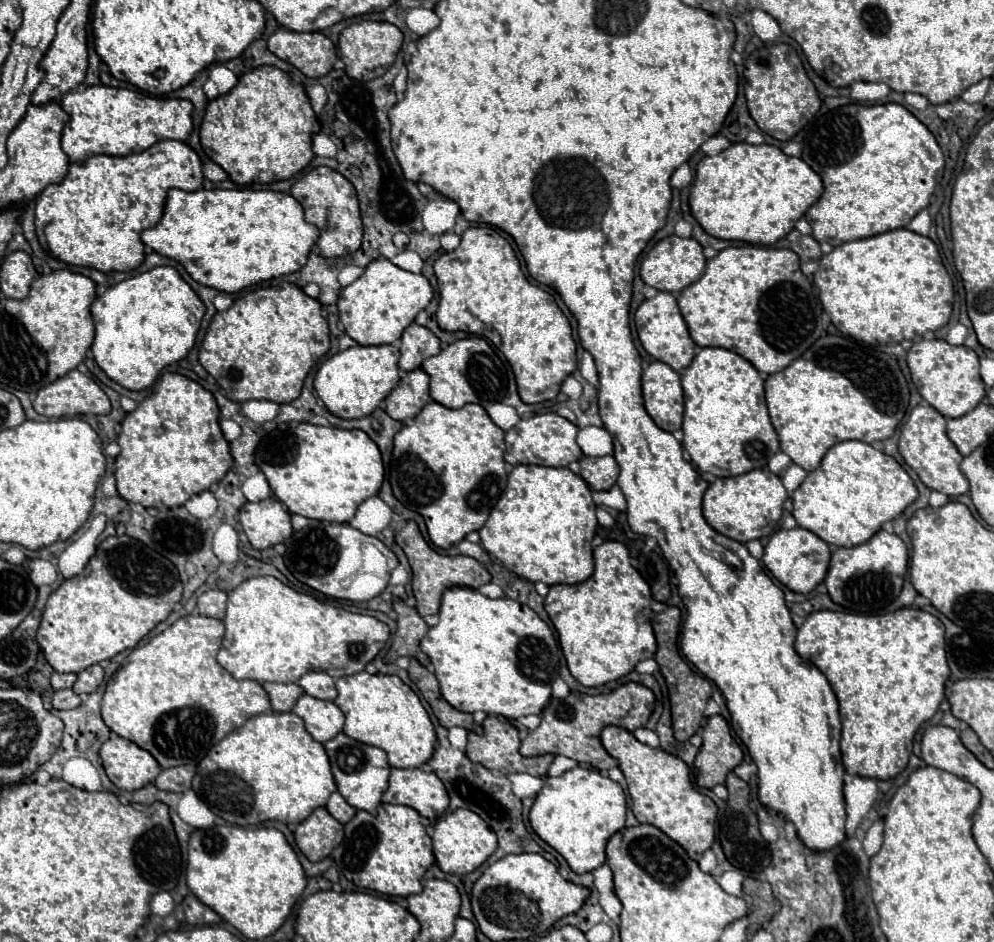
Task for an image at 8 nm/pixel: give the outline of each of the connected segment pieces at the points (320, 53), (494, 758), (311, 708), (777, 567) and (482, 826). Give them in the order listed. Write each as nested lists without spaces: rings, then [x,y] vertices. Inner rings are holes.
[[[278,28],[268,38],[268,50],[290,62],[308,78],[322,78],[336,60],[334,44],[320,32],[290,32]]]
[[[488,716],[482,724],[484,734],[468,734],[468,746],[466,746],[466,756],[486,768],[490,768],[492,772],[502,772],[502,774],[512,774],[512,772],[526,772],[532,776],[546,776],[548,766],[552,764],[554,756],[546,754],[546,756],[538,756],[538,758],[524,758],[520,756],[518,748],[520,748],[520,738],[518,738],[518,730],[510,724],[500,720],[498,716]],[[508,724],[508,726],[506,726]]]
[[[308,694],[298,698],[292,712],[304,720],[308,734],[322,744],[334,738],[344,726],[344,714],[334,702],[318,700]]]
[[[798,526],[792,530],[782,528],[768,540],[762,562],[780,584],[784,584],[792,592],[809,594],[826,576],[828,562],[830,562],[830,546],[824,540],[820,540],[816,534],[812,534],[810,530],[804,530]]]
[[[458,808],[450,814],[444,814],[438,818],[438,822],[432,828],[432,850],[436,864],[440,866],[442,872],[450,874],[470,874],[474,872],[480,864],[486,862],[486,858],[496,850],[496,834],[488,828],[488,824],[474,814],[472,810]]]

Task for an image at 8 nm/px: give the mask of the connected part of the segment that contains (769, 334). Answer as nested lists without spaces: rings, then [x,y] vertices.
[[[752,244],[724,248],[718,256],[706,262],[704,276],[680,292],[678,306],[696,346],[718,346],[732,350],[746,358],[762,374],[784,370],[792,360],[802,356],[824,330],[822,308],[818,312],[818,300],[812,294],[812,284],[800,272],[798,256],[788,248]]]

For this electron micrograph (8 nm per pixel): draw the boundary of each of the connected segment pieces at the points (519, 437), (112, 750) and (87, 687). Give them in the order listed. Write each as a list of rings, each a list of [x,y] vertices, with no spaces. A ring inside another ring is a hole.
[[[554,412],[524,418],[506,432],[504,460],[514,466],[516,464],[538,464],[538,466],[554,466],[554,468],[568,466],[570,462],[582,458],[582,450],[576,444],[576,434],[578,434],[578,426],[570,424],[566,418]]]
[[[116,734],[102,744],[100,758],[106,776],[120,790],[138,790],[152,784],[162,770],[150,752]]]
[[[94,664],[94,666],[78,672],[78,680],[76,680],[76,684],[72,686],[72,690],[74,690],[78,696],[86,696],[86,694],[94,692],[94,690],[100,686],[102,680],[104,680],[104,670],[102,670],[102,666]]]

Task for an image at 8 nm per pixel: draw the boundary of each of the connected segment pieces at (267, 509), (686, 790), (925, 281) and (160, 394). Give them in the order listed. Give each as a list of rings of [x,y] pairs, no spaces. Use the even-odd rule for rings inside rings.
[[[274,496],[260,502],[246,502],[238,512],[238,522],[256,550],[270,548],[292,536],[290,514]]]
[[[606,726],[600,734],[602,746],[606,752],[618,760],[618,766],[628,782],[628,794],[632,798],[632,812],[640,824],[652,824],[660,828],[666,836],[678,842],[692,860],[700,860],[700,856],[712,846],[714,842],[714,822],[716,822],[716,804],[694,790],[690,782],[688,766],[660,750],[650,748],[638,742],[628,730],[618,726]]]
[[[898,228],[884,234],[876,234],[862,240],[852,240],[836,246],[830,254],[818,260],[820,268],[814,272],[814,284],[818,286],[820,302],[832,324],[846,336],[872,346],[901,343],[914,340],[928,330],[938,330],[946,325],[952,314],[952,280],[942,264],[936,244],[912,230]]]
[[[164,372],[152,388],[152,394],[146,396],[134,412],[126,414],[122,420],[122,430],[118,434],[118,444],[122,452],[116,458],[116,484],[118,496],[132,504],[142,504],[144,508],[174,508],[182,506],[190,496],[208,490],[214,482],[222,480],[228,468],[232,466],[232,456],[226,438],[218,426],[220,410],[216,406],[214,396],[204,390],[194,380]]]

